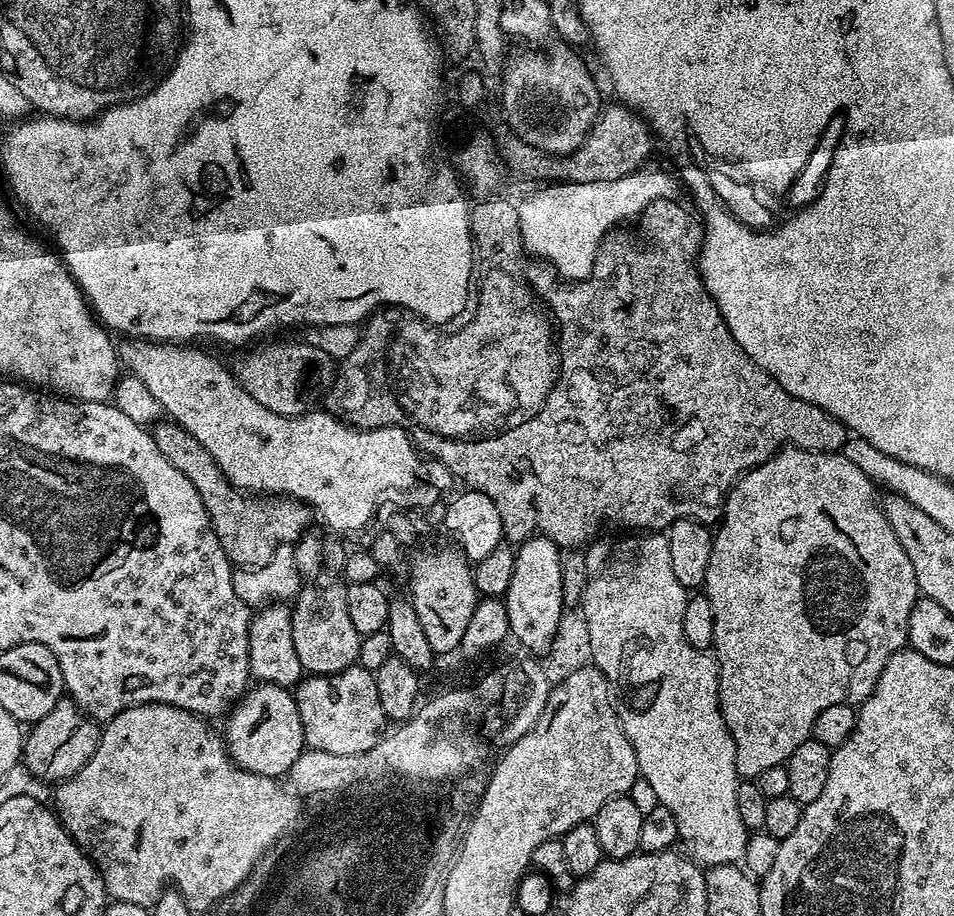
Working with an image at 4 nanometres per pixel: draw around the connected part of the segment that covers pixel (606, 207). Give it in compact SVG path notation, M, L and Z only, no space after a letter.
M640 167L616 181L582 182L581 184L552 182L549 188L544 188L533 196L525 195L518 204L524 247L531 255L548 261L555 268L557 276L565 281L587 280L595 273L601 247L613 229L631 216L632 219L639 217L652 202L674 200L681 195L679 192L682 192L682 184L677 177L675 180L664 168L650 167Z

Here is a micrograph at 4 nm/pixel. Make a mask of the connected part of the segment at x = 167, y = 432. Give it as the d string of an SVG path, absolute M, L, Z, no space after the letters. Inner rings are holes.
M168 422L165 428L157 427L154 435L156 445L170 458L198 490L206 506L206 514L222 542L222 550L233 565L244 570L259 570L273 563L281 546L291 545L300 540L309 531L314 520L314 512L307 504L294 500L290 496L270 496L261 498L256 494L245 494L235 488L222 474L207 450L187 430L175 422ZM280 544L280 545L279 545Z

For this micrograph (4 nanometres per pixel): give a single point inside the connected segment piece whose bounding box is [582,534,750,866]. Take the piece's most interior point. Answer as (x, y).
(670, 711)

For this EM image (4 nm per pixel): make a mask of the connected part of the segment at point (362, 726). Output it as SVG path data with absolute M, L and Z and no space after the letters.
M353 666L333 676L309 675L296 685L294 695L308 748L326 750L326 754L361 756L385 735L386 717L382 702L378 702L376 677L365 668Z

